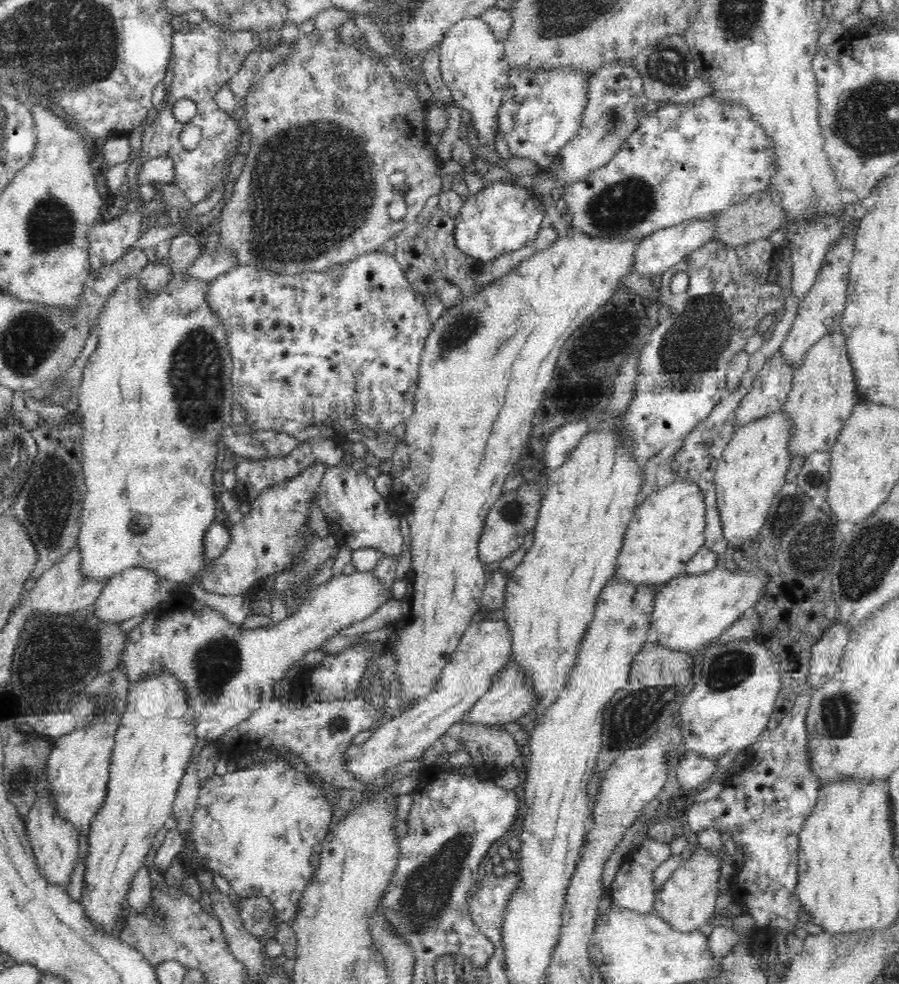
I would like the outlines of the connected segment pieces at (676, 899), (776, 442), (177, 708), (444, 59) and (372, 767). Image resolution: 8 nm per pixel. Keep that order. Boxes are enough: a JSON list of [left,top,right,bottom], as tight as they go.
[[654,843,724,931],[716,409,796,549],[81,666,201,932],[440,15,511,150],[346,619,514,783]]

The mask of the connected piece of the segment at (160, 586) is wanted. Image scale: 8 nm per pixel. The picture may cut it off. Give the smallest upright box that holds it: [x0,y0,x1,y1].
[95,566,179,621]

